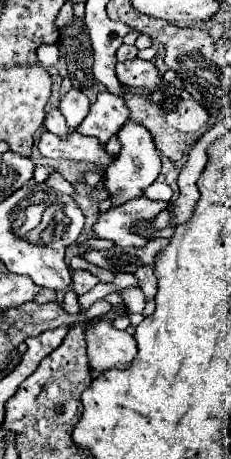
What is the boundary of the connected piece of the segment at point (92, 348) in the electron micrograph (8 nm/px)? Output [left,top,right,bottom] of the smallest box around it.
[86,318,138,373]

